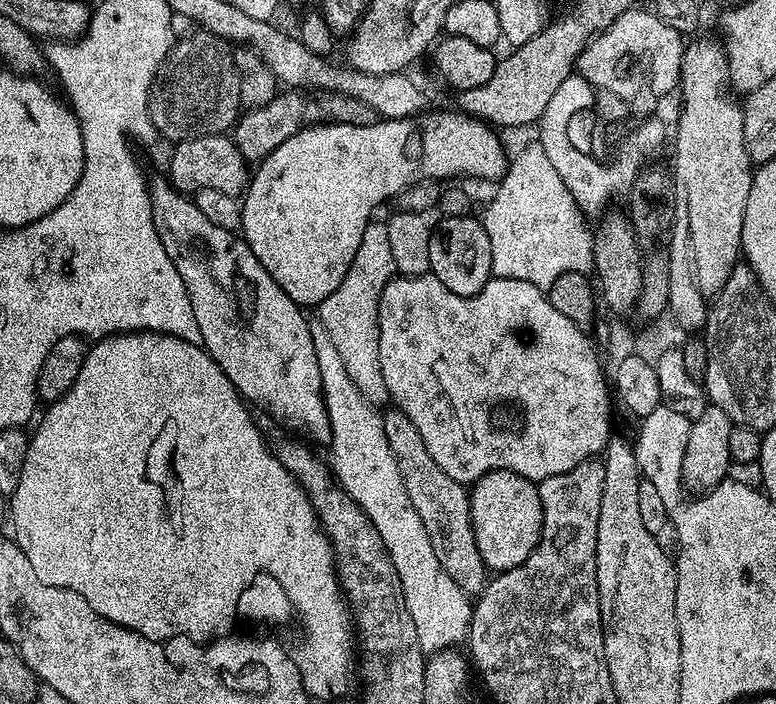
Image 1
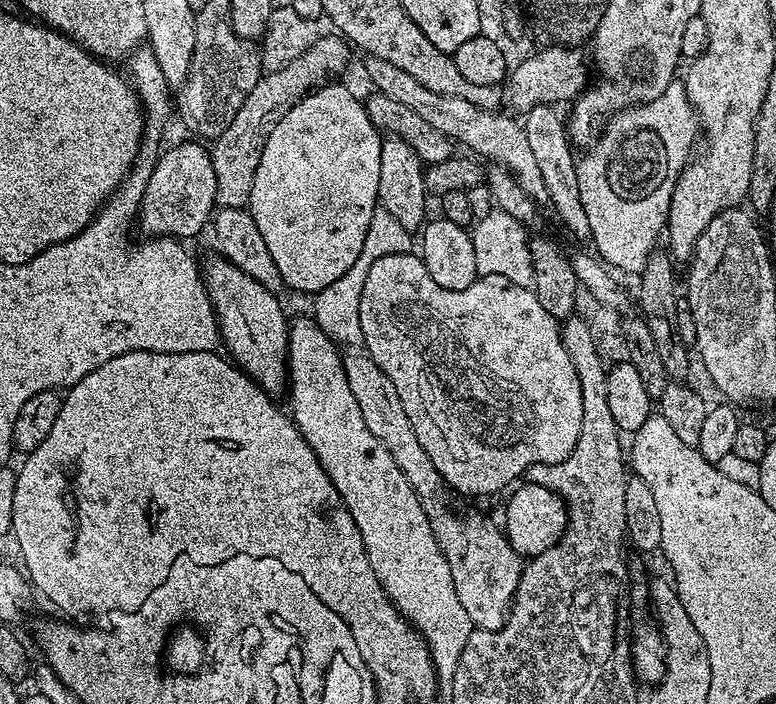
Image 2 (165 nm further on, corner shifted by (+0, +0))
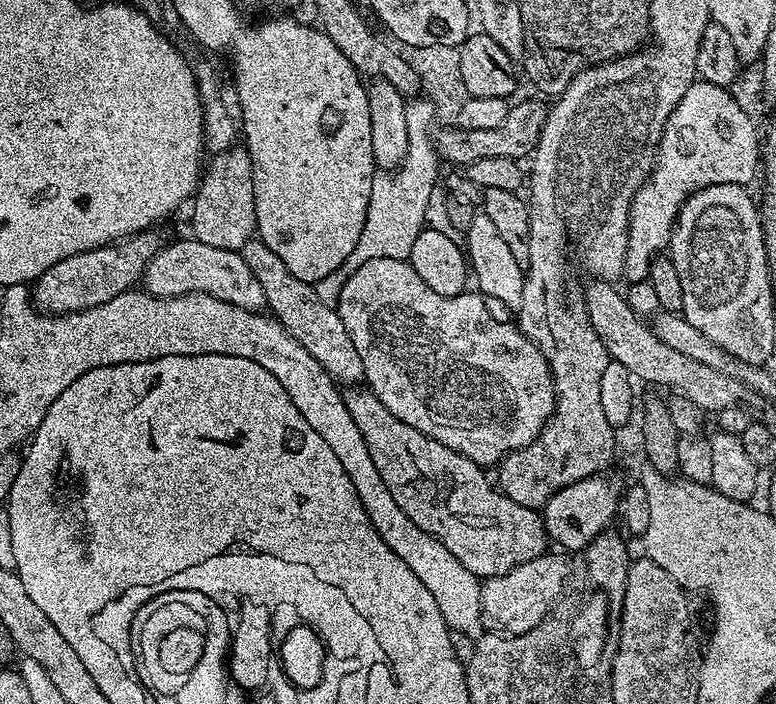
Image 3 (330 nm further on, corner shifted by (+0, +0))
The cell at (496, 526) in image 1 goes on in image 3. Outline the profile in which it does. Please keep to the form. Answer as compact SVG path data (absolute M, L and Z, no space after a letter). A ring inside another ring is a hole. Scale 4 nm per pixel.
M597 474L585 480L574 482L570 486L566 486L562 490L555 492L542 506L542 515L544 517L544 525L548 531L548 539L553 545L561 544L565 548L561 548L565 553L583 553L588 543L596 536L599 536L601 532L605 531L611 525L608 524L611 520L615 521L617 519L622 492L619 487L616 489L614 481L607 480L606 477L607 475Z

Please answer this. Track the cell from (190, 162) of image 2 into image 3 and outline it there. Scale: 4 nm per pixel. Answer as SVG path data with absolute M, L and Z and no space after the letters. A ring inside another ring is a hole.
M149 230L126 236L115 244L98 246L82 254L70 254L70 258L54 262L54 266L50 266L46 274L35 280L30 295L48 314L81 312L94 306L102 306L102 302L110 302L110 298L118 298L118 294L135 289L141 283L150 258L158 254L161 246L162 239L160 240L156 230Z

